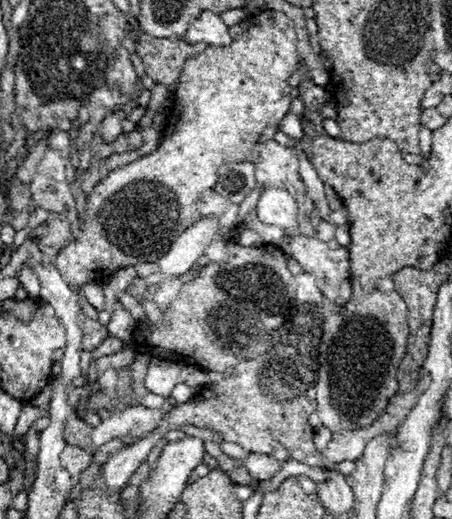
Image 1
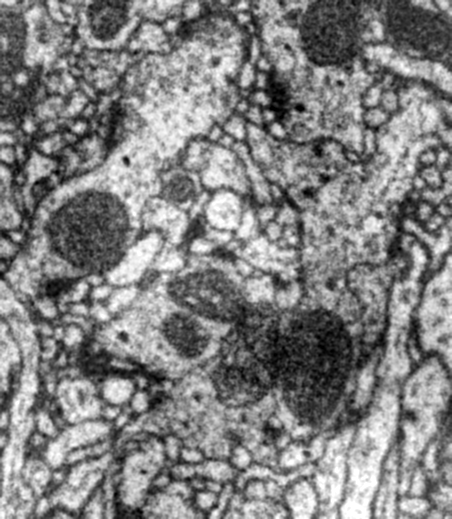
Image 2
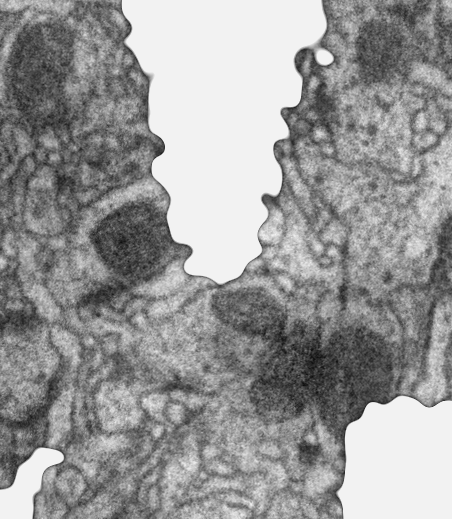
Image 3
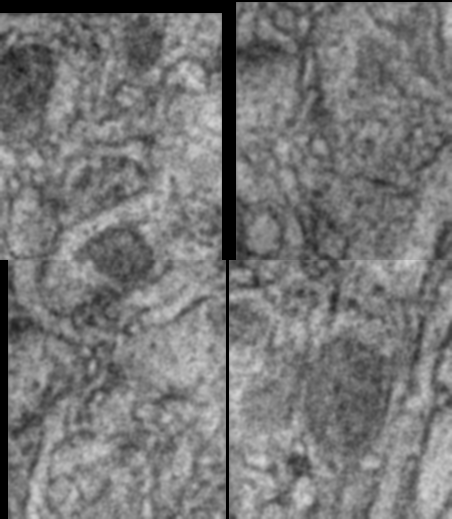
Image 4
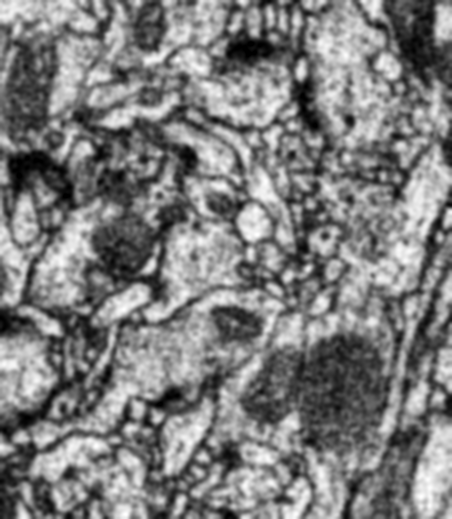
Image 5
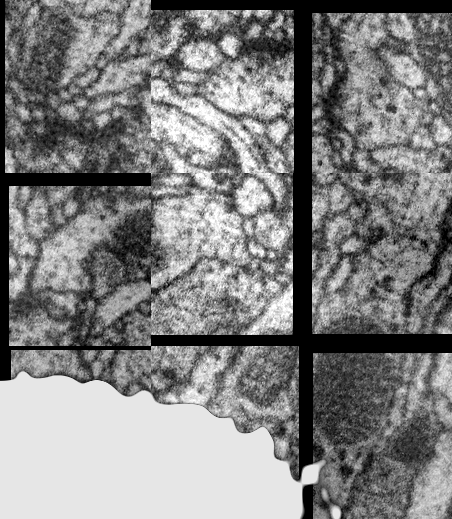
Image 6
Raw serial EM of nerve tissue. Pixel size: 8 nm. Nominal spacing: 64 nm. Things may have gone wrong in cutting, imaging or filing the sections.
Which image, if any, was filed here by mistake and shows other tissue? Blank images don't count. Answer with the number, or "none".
none

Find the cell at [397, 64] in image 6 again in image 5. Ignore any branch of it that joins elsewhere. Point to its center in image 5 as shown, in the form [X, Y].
[386, 64]

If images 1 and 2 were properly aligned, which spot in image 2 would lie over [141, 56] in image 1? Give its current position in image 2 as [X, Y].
[82, 68]

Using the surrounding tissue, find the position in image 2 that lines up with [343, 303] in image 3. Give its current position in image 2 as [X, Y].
[301, 284]

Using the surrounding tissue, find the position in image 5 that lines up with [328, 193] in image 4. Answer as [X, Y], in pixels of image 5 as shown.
[319, 192]

